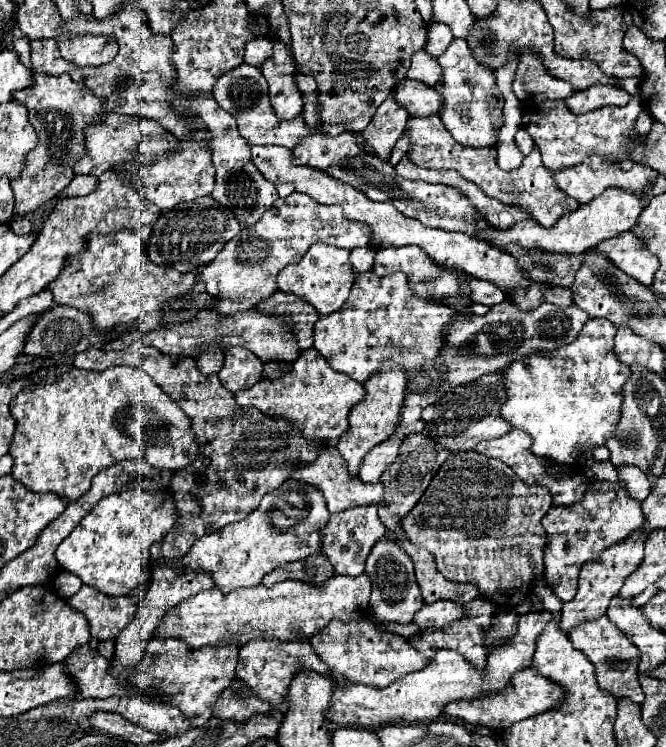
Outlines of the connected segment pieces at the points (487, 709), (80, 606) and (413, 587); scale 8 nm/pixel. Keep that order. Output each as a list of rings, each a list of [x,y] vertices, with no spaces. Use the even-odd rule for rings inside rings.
[[[525,668],[521,672],[515,672],[511,676],[511,682],[501,690],[501,692],[493,692],[487,696],[479,696],[475,700],[455,700],[453,704],[445,706],[443,716],[447,718],[459,718],[467,724],[473,726],[489,726],[493,730],[507,730],[511,724],[531,718],[535,714],[541,714],[553,706],[557,706],[561,702],[561,688],[559,684],[553,684],[551,680],[545,680],[545,676],[541,676],[535,668]]]
[[[81,586],[81,590],[67,602],[85,614],[91,626],[91,636],[97,640],[115,640],[139,608],[139,598],[105,596],[87,586]]]
[[[387,536],[377,540],[373,546],[367,564],[365,564],[365,574],[371,578],[371,612],[381,620],[381,622],[399,622],[399,624],[409,624],[411,618],[415,616],[417,610],[423,606],[423,598],[419,592],[419,586],[415,582],[415,572],[413,572],[413,560],[405,550],[399,548],[399,544]]]

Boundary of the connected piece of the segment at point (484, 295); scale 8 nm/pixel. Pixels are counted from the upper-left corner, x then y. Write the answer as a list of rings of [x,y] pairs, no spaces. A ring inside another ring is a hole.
[[[469,278],[469,286],[473,288],[473,302],[485,304],[485,306],[495,306],[495,304],[501,304],[503,300],[507,300],[507,296],[503,294],[503,290],[499,286],[489,284],[485,280]]]

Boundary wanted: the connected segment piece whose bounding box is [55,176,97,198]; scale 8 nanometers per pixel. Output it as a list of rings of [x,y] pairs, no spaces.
[[[75,176],[71,180],[71,184],[59,196],[55,196],[55,198],[63,198],[63,196],[85,196],[95,186],[97,186],[97,178],[91,178],[91,176]]]

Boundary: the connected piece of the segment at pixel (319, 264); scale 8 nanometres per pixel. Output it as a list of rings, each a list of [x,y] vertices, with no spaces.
[[[315,244],[313,248],[309,248],[309,252],[301,258],[301,264],[293,264],[289,268],[283,268],[277,274],[277,290],[281,292],[291,292],[299,298],[303,298],[305,302],[309,302],[311,306],[315,306],[315,310],[321,316],[327,316],[331,312],[335,312],[337,308],[343,306],[343,302],[349,298],[355,274],[353,274],[353,266],[349,262],[349,250],[347,248],[333,248],[327,244]]]

